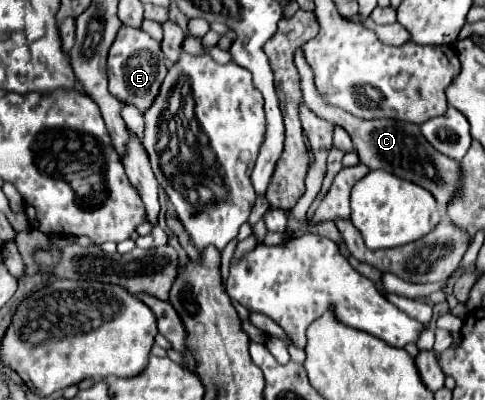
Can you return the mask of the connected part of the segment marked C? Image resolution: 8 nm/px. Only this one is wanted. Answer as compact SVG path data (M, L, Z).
M301 47L295 51L295 67L297 67L299 77L301 77L301 93L303 93L303 99L305 99L307 107L311 107L311 111L317 111L317 115L321 119L327 119L333 125L339 123L351 135L353 145L355 145L363 165L367 165L371 171L381 169L381 171L393 173L401 179L419 183L421 187L431 191L431 195L435 195L435 201L439 203L439 209L447 207L447 199L451 199L451 191L455 191L455 177L459 175L459 167L453 159L447 159L443 153L435 151L427 143L427 139L423 139L423 135L419 131L419 125L397 121L397 119L371 119L371 121L357 119L351 113L343 111L341 107L329 105L327 99L315 87L313 71L311 71L309 63L305 61L305 55L303 55Z

